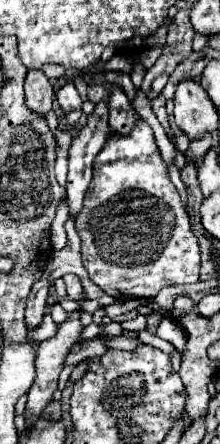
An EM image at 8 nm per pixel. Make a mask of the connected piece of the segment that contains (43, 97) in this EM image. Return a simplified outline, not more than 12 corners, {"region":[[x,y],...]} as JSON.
{"region":[[40,69],[26,77],[26,103],[48,115],[54,89]]}

